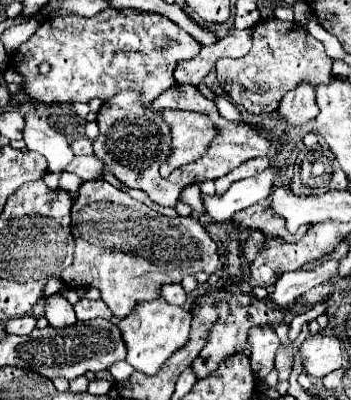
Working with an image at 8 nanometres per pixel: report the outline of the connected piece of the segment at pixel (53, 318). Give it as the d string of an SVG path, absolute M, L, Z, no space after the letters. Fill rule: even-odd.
M53 294L53 296L47 298L45 318L49 320L49 326L53 326L53 328L73 326L77 322L75 312L73 312L73 306L61 294Z

